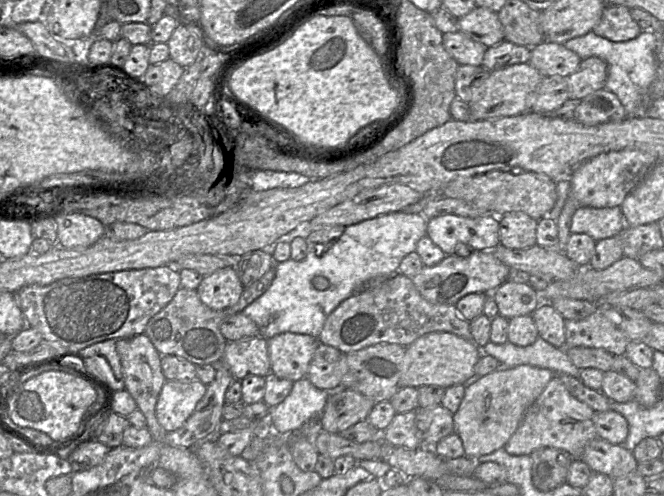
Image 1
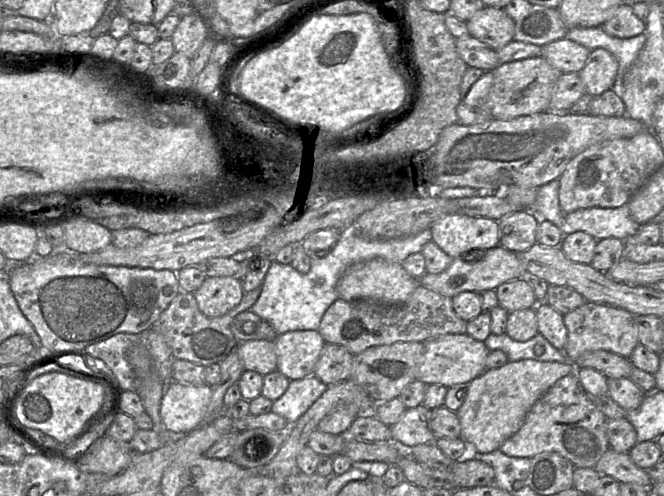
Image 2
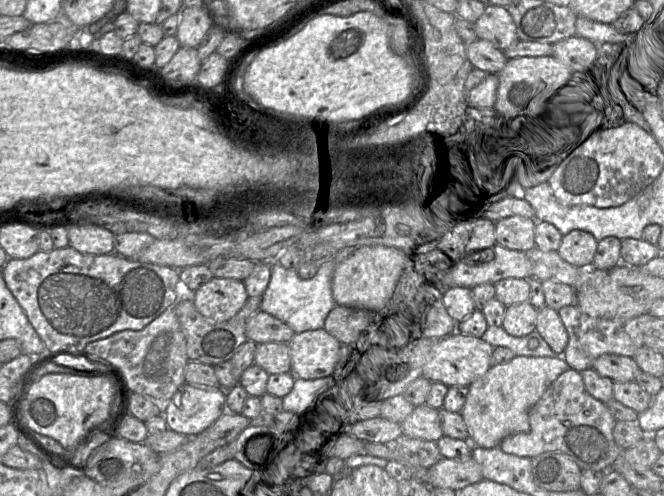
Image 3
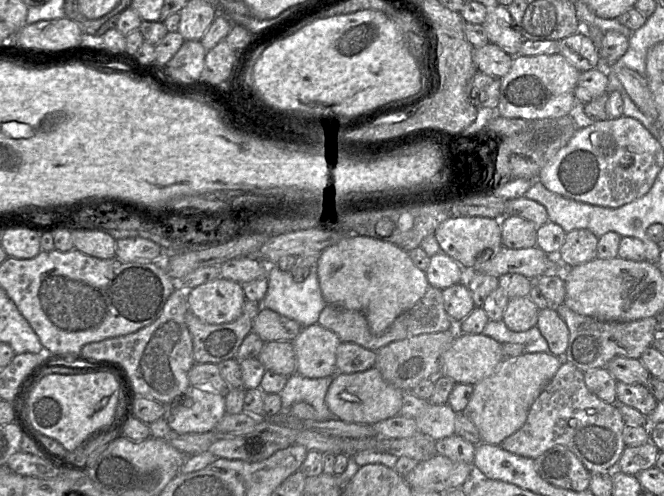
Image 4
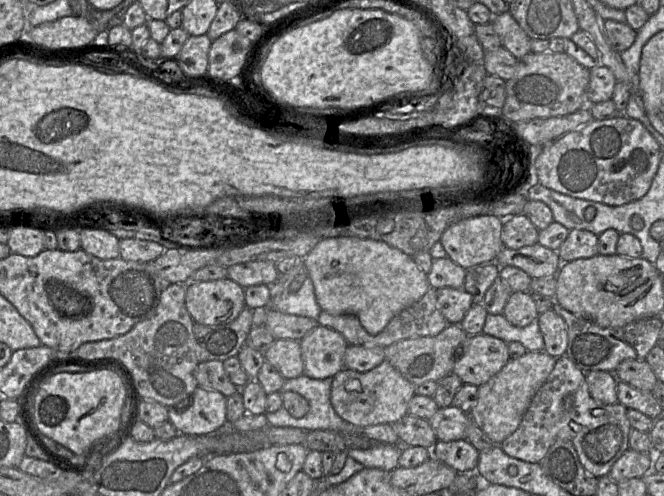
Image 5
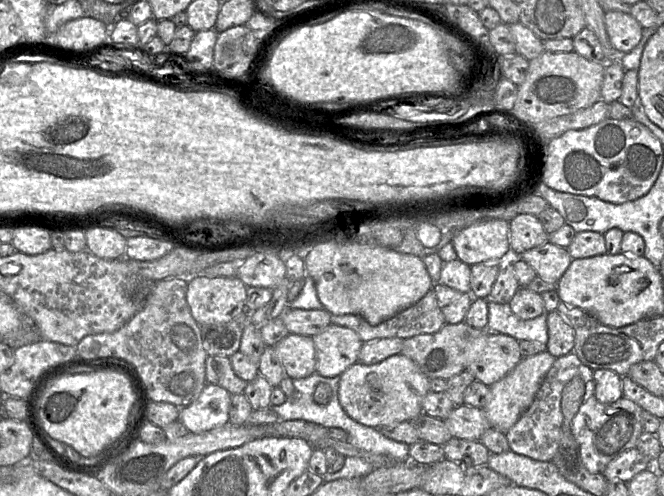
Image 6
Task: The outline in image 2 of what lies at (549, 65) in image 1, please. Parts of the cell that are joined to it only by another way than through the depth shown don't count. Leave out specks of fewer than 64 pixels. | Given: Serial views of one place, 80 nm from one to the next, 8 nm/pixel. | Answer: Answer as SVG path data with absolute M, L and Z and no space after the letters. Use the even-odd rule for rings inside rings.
M568 38L551 42L541 48L541 56L561 73L579 73L585 66L591 52Z

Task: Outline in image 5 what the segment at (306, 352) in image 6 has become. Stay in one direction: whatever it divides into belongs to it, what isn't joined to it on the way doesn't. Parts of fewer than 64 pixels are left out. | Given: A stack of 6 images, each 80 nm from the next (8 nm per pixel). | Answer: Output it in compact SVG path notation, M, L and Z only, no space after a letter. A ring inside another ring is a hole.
M276 339L264 353L264 361L273 365L285 378L304 374L300 342L294 339Z

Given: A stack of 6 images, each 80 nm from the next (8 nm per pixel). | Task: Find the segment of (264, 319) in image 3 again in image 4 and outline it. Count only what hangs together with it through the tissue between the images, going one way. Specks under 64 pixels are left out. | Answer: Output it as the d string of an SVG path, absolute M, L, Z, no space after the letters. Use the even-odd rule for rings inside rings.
M261 307L252 325L252 331L264 342L293 341L303 326L297 321L273 310Z

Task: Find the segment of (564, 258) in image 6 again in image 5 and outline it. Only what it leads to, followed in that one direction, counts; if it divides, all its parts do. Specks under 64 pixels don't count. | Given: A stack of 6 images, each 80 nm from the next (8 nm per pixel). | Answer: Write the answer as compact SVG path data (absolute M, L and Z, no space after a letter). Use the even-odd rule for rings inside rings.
M539 243L519 249L504 247L496 262L500 267L515 266L520 268L531 278L556 276L563 263L557 251Z

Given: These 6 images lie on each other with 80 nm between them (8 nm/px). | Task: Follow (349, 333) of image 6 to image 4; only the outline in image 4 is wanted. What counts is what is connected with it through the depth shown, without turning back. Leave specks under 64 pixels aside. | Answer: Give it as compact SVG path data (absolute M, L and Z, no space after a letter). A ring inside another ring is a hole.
M319 323L304 327L292 341L296 360L296 373L307 378L334 376L336 351L340 338Z

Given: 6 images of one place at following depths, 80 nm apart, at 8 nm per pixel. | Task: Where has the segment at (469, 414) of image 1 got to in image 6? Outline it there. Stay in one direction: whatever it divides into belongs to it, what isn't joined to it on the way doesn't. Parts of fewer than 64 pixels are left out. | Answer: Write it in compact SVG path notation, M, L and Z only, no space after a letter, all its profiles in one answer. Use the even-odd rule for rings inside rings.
M547 350L524 357L508 374L489 386L488 400L483 409L491 426L490 428L504 433L508 432L532 404L544 377L552 367L555 359L556 357Z

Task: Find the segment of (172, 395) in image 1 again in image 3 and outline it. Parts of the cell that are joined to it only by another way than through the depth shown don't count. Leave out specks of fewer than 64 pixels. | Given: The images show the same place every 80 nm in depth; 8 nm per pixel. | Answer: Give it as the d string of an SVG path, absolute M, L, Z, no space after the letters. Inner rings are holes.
M184 383L161 405L168 429L194 436L209 427L225 411L225 391Z

